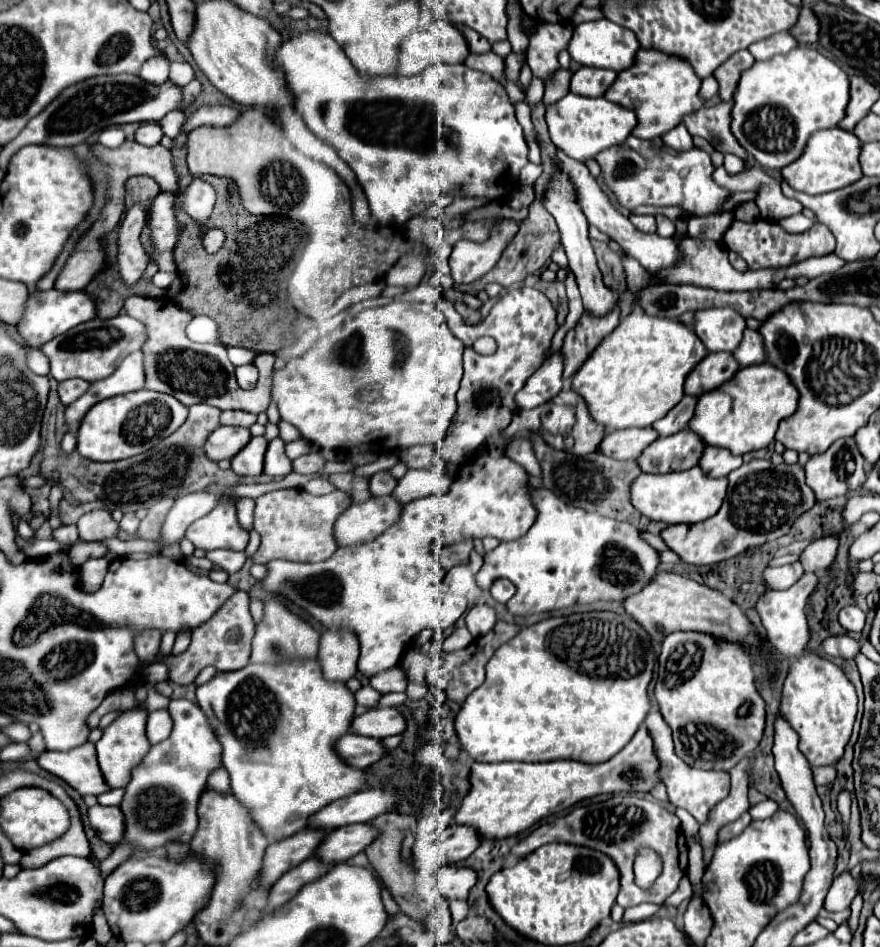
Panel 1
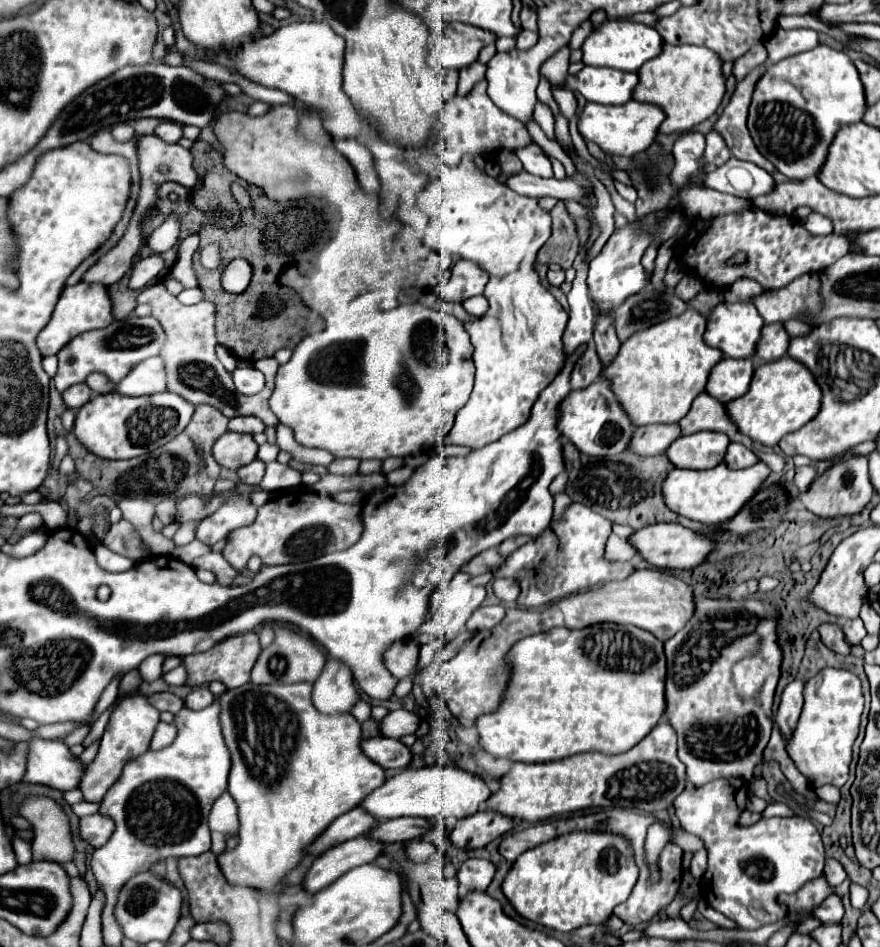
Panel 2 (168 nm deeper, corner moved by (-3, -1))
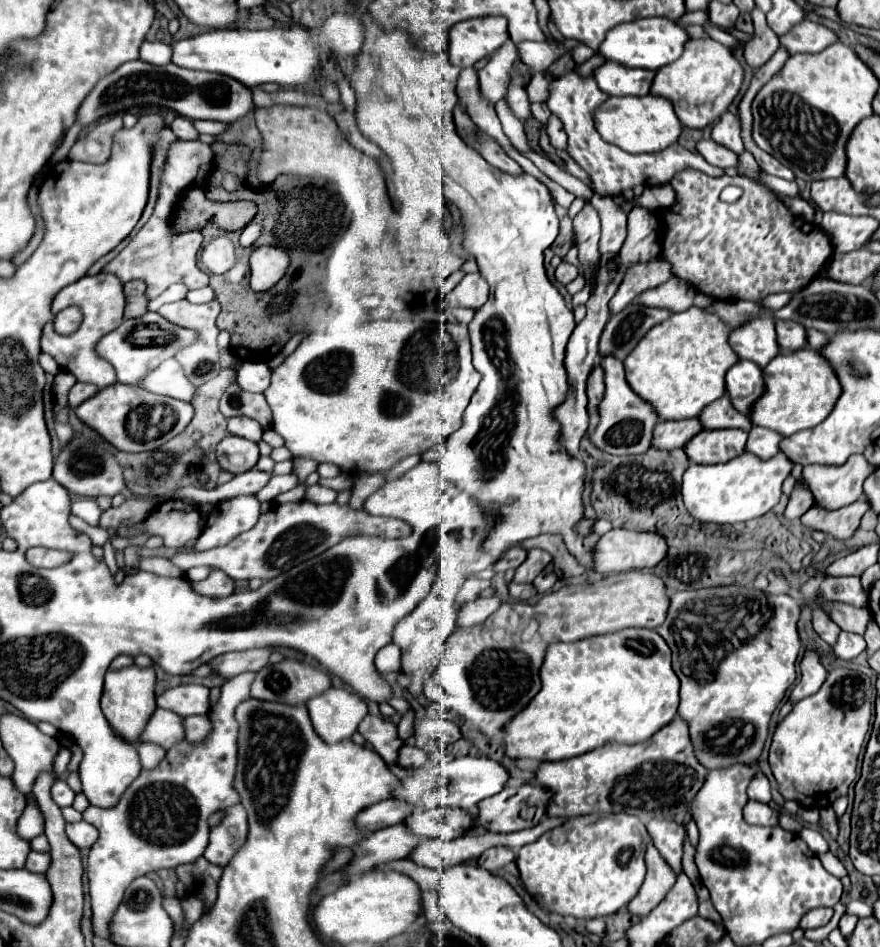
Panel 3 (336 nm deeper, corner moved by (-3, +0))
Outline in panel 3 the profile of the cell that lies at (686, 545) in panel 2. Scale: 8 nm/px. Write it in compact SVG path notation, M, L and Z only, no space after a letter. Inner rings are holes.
M615 528L615 530L609 530L607 534L603 534L599 538L599 542L593 546L593 572L617 574L623 570L651 568L663 560L663 554L667 554L667 544L661 536Z

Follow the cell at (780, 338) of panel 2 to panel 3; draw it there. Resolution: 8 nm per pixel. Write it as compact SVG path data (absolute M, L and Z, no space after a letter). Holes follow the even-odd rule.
M777 320L775 328L777 328L777 342L783 352L801 350L807 344L807 330L803 324L793 320Z

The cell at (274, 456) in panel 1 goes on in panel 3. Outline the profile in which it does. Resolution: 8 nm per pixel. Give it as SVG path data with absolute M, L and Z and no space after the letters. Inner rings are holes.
M285 474L285 476L271 476L269 484L259 490L257 500L259 502L273 502L281 492L287 492L297 486L297 476L295 474Z

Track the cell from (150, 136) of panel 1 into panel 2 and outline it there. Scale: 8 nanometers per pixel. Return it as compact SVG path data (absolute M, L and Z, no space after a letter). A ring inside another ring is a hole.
M165 121L155 129L155 135L165 143L177 143L177 139L181 137L181 125L173 121Z

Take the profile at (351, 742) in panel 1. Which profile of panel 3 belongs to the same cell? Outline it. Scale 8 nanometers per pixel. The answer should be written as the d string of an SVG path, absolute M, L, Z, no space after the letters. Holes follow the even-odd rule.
M403 746L399 750L399 766L403 766L403 768L419 768L419 766L427 764L427 760L429 760L429 756L415 746Z

